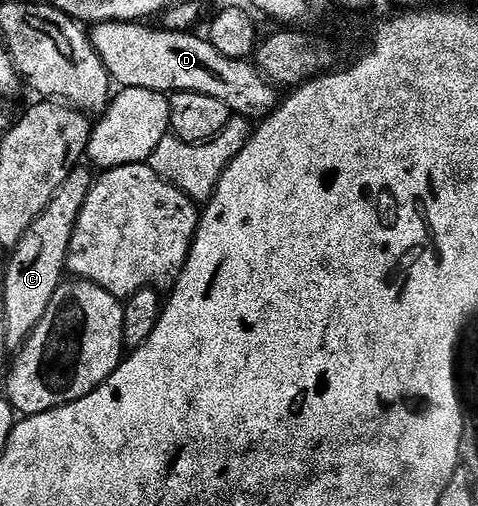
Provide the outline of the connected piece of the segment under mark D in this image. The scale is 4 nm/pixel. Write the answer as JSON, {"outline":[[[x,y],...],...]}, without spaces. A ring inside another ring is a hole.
{"outline":[[[136,21],[96,23],[90,28],[93,49],[120,88],[205,93],[205,97],[217,97],[232,113],[248,121],[262,121],[279,106],[280,92],[256,69],[254,62],[217,53],[210,39],[202,34],[147,26],[151,25]]]}

